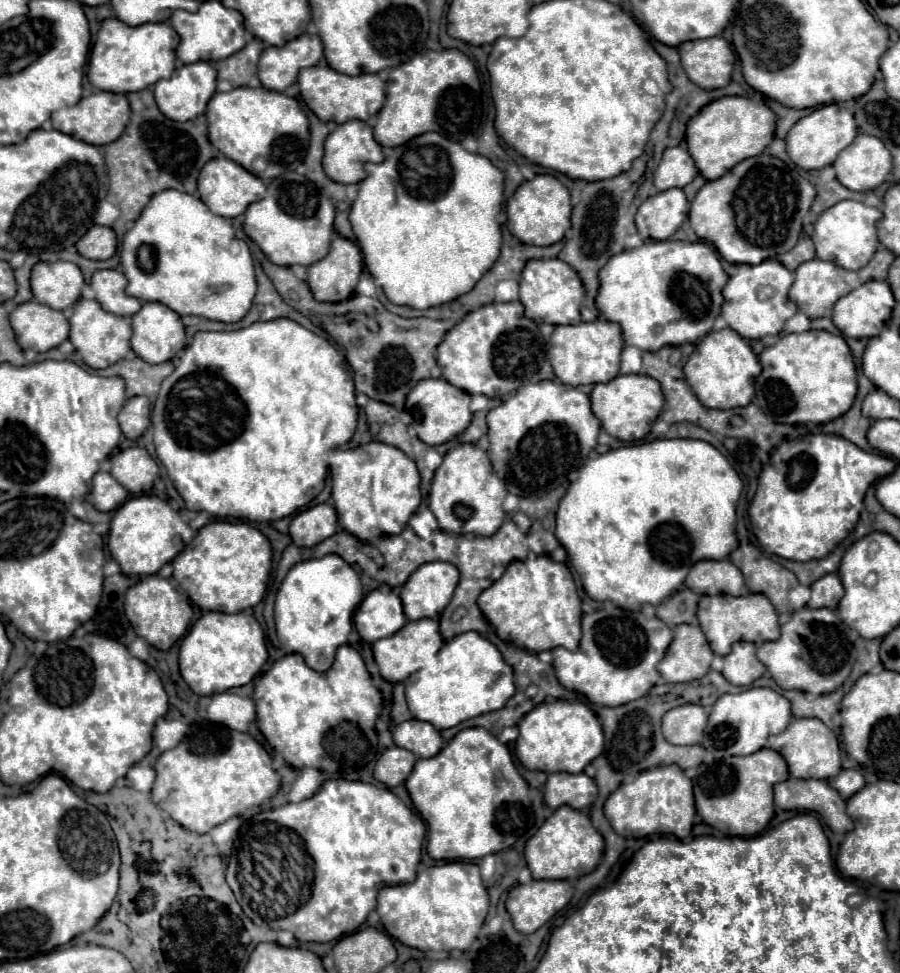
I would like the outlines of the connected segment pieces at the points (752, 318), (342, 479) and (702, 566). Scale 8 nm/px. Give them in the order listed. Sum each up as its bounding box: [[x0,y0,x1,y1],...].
[[721,260,797,340],[329,440,421,542],[685,560,747,596]]

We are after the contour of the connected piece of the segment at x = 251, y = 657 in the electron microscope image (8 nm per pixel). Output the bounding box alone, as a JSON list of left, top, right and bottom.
[179,614,267,696]

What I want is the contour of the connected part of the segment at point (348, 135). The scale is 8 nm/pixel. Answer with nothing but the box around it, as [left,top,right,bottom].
[323,120,385,184]

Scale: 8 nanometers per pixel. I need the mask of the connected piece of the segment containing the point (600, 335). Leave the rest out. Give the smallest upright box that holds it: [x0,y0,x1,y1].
[547,318,623,386]

